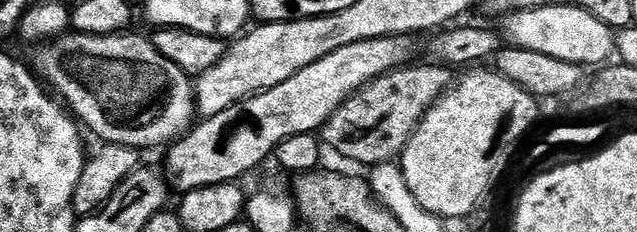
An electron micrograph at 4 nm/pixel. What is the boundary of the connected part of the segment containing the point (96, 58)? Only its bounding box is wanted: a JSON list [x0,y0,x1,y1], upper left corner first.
[49,33,199,149]

